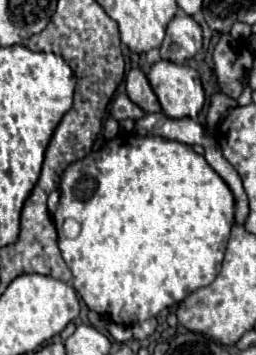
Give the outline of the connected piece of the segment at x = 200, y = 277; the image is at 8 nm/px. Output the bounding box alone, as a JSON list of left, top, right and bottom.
[54,135,234,325]

